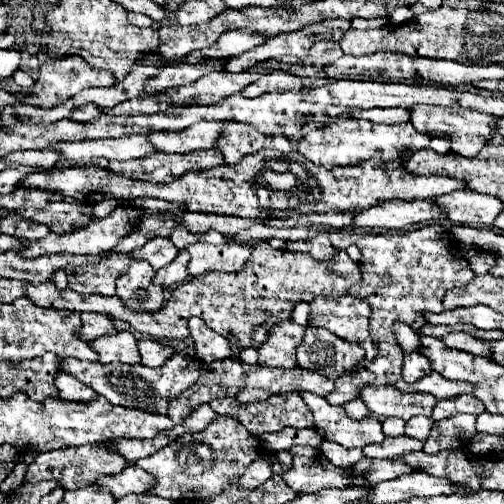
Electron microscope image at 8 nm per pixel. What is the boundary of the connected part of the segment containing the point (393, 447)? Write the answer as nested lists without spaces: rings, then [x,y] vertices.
[[[408,436],[386,438],[382,444],[372,444],[364,448],[364,456],[368,458],[402,458],[410,452],[422,450],[422,442]]]

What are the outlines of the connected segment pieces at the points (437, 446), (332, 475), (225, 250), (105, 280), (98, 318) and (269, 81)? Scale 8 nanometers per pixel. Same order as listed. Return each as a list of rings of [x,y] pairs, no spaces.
[[[460,414],[440,422],[434,422],[428,440],[424,442],[426,454],[436,454],[448,448],[466,448],[472,436],[476,434],[476,416]]]
[[[292,446],[292,468],[284,472],[284,482],[294,492],[318,492],[322,488],[346,488],[346,486],[366,486],[362,478],[350,480],[348,468],[338,468],[326,460],[320,448]]]
[[[194,242],[186,248],[186,252],[190,254],[190,262],[188,262],[190,276],[198,276],[206,270],[220,270],[220,272],[242,270],[252,254],[252,246],[236,244],[236,242],[224,242],[220,246]]]
[[[104,256],[96,264],[86,264],[82,268],[68,268],[67,281],[72,290],[80,294],[102,294],[112,296],[116,290],[116,278],[128,272],[130,256]]]
[[[80,312],[82,326],[80,326],[80,340],[92,340],[102,334],[112,334],[114,326],[112,320],[98,312]]]
[[[274,70],[264,74],[260,80],[248,84],[240,94],[242,96],[260,96],[264,92],[296,92],[302,88],[302,78],[284,70]]]

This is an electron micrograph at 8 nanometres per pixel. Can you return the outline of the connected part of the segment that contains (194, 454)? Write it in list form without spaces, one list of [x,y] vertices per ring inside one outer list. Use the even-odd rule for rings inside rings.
[[[218,416],[204,432],[180,436],[180,440],[174,440],[156,454],[136,460],[136,466],[156,478],[156,488],[150,488],[150,492],[176,502],[204,500],[220,494],[230,476],[242,474],[259,451],[258,437],[246,432],[236,418]]]

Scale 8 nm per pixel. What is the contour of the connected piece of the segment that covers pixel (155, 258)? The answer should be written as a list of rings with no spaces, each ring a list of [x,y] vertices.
[[[156,236],[152,240],[148,240],[148,244],[144,244],[144,248],[136,248],[136,252],[132,252],[134,260],[146,260],[150,262],[150,266],[154,270],[164,268],[166,264],[170,264],[178,254],[178,248],[172,244],[170,238],[162,238]]]

